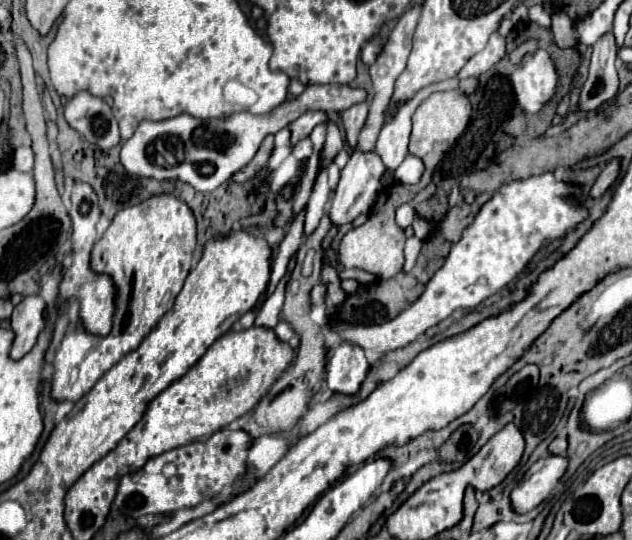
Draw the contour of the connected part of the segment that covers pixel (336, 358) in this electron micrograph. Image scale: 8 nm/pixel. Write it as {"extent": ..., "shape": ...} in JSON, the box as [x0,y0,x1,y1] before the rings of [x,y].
{"extent":[326,343,370,395],"shape":[[[340,343],[326,361],[326,385],[334,393],[356,395],[370,371],[370,363],[362,347]]]}

